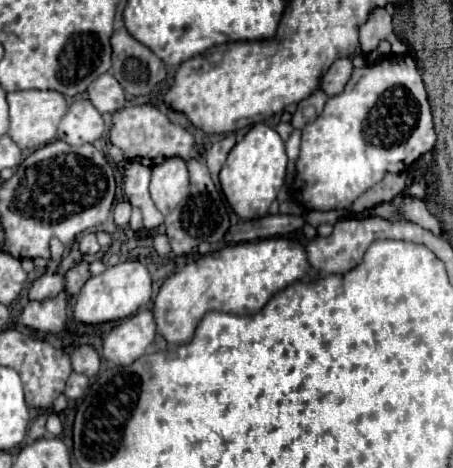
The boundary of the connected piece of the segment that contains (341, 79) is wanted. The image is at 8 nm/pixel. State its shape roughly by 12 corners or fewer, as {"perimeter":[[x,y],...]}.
{"perimeter":[[337,59],[321,79],[327,97],[339,95],[347,85],[351,59]]}

